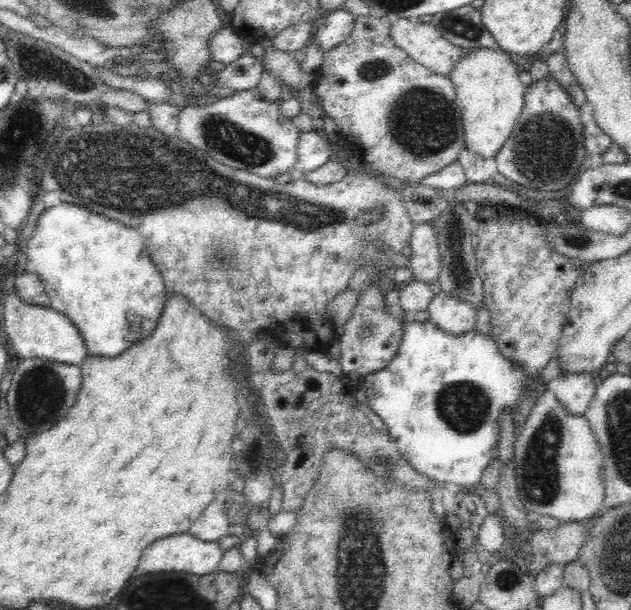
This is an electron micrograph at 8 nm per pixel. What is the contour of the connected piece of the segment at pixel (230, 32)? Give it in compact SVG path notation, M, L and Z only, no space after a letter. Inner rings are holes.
M232 26L222 28L206 43L209 46L210 59L224 65L234 62L247 51L242 40Z

